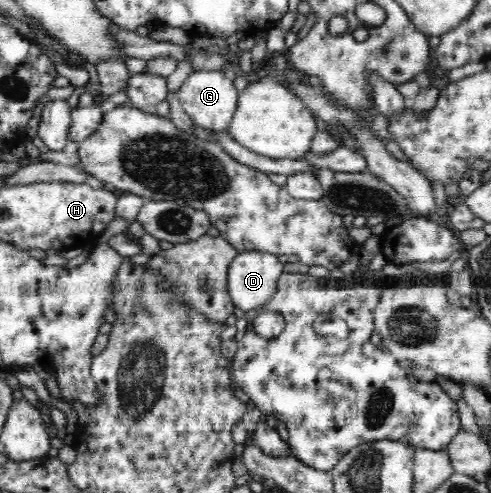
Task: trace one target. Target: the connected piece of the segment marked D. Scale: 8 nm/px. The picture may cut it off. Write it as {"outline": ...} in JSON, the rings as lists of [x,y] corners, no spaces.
{"outline":[[[262,251],[240,252],[227,275],[232,304],[243,312],[257,310],[276,293],[283,263],[278,256]]]}

